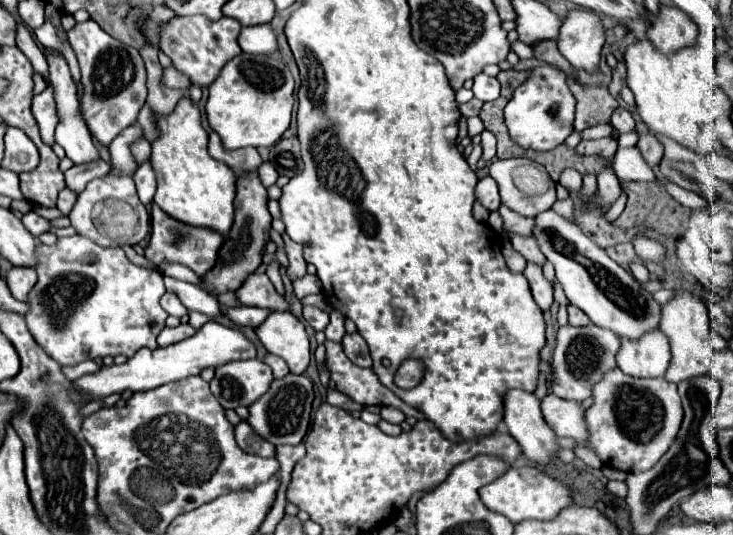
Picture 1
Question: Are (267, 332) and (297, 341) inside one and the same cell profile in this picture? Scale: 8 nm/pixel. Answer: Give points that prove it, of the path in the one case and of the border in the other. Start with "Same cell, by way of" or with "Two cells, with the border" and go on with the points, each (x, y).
Same cell, by way of (289, 337)

